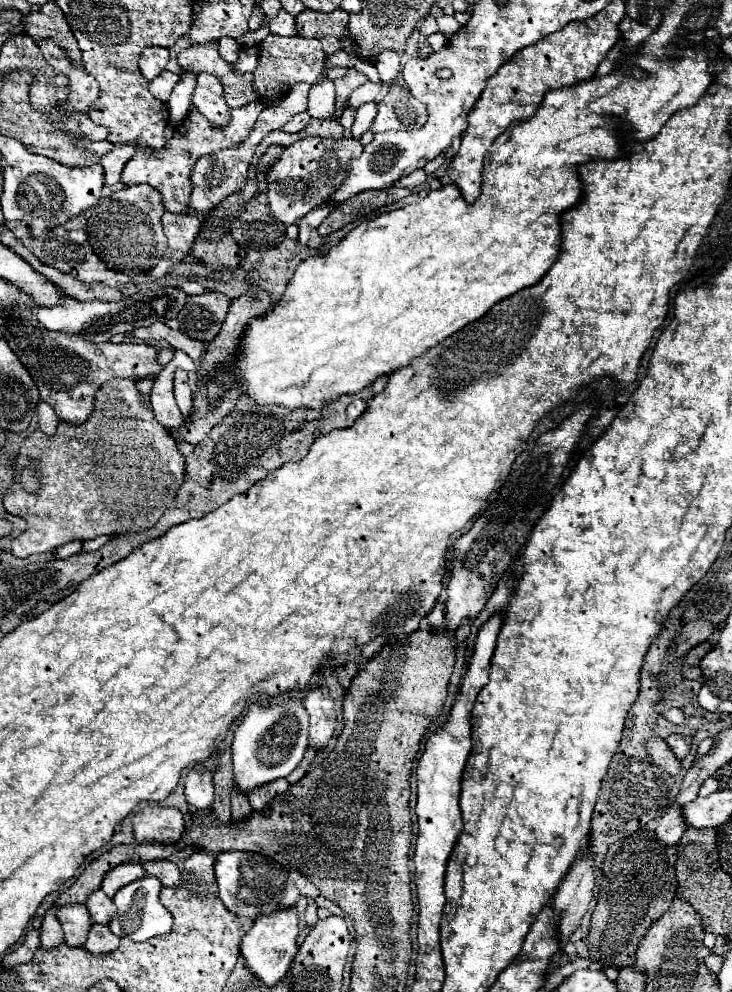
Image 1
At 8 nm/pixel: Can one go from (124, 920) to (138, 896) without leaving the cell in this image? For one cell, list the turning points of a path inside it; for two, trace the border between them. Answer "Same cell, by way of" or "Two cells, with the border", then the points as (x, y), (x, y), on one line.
Same cell, by way of (131, 913)

